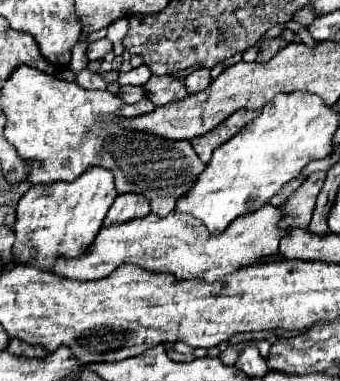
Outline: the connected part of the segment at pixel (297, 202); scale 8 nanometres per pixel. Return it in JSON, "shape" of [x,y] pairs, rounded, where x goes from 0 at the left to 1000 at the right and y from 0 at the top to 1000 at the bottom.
{"shape":[[[953,454],[906,459],[906,470],[882,486],[871,512],[859,512],[859,522],[847,522],[835,543],[824,543],[824,554],[835,554],[835,575],[824,575],[824,601],[841,601],[841,596],[853,601],[871,591],[906,596],[947,480],[953,480]]]}

